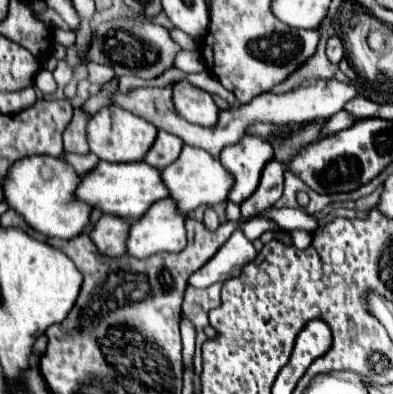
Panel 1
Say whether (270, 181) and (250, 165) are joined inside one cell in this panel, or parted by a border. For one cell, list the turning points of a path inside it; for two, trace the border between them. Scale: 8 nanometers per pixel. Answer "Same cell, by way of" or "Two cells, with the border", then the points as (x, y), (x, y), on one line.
Two cells, with the border (240, 206), (256, 191), (263, 168), (273, 158)

